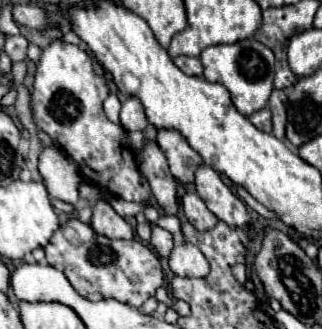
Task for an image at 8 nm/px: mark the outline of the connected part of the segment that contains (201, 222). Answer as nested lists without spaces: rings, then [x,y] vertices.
[[[186,192],[182,198],[182,210],[188,218],[188,222],[196,228],[196,230],[210,230],[218,224],[218,218],[214,218],[214,214],[210,214],[210,210],[206,208],[206,204],[202,202],[202,198],[196,192]]]

